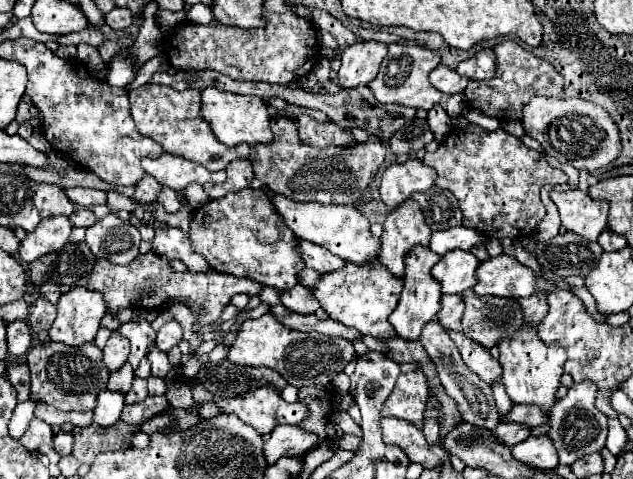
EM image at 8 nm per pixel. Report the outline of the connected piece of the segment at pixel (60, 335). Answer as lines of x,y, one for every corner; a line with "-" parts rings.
76,287
64,293
58,301
58,315
48,331
52,341
72,347
92,343
100,321
106,315
104,295
86,287

